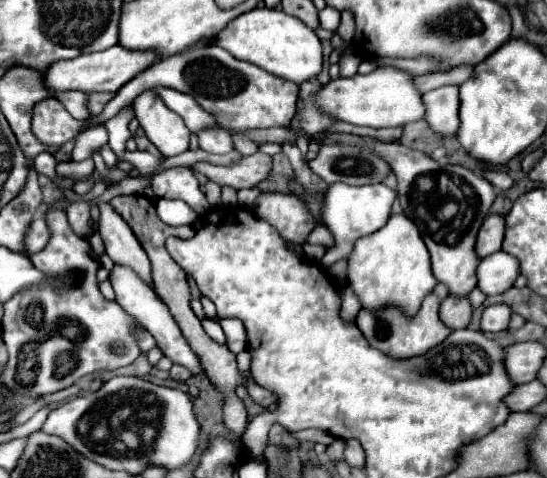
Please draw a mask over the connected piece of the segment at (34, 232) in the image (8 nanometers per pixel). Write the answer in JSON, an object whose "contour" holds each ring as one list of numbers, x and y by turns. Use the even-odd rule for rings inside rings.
{"contour":[[35,219,25,231,25,255,31,257,33,253,41,251,47,241,49,241,49,229,45,225,45,219]]}

